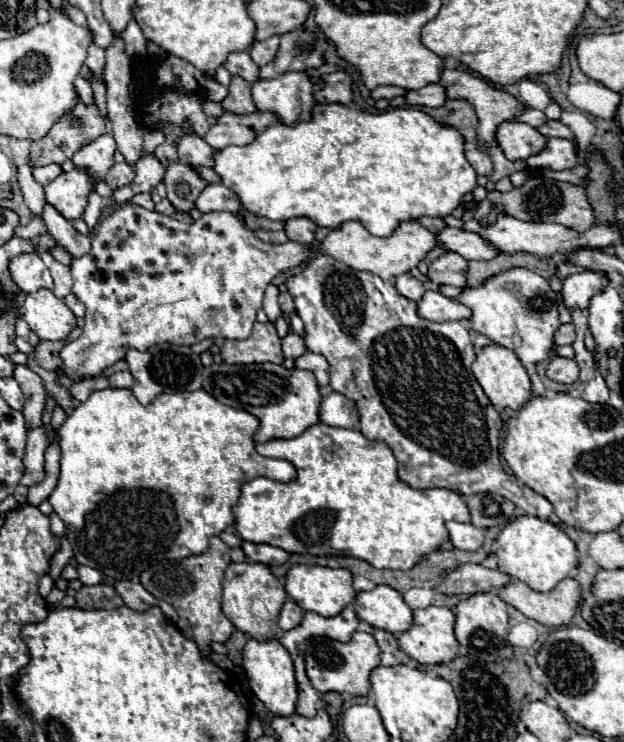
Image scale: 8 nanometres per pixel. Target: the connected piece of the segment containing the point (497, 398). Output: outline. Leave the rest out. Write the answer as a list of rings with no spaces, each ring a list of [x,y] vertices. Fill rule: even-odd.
[[[486,346],[474,360],[472,364],[472,374],[480,382],[482,390],[490,398],[490,402],[496,408],[512,408],[518,410],[522,408],[530,398],[532,398],[532,388],[530,388],[530,378],[526,368],[520,364],[514,352],[502,348],[502,346]]]

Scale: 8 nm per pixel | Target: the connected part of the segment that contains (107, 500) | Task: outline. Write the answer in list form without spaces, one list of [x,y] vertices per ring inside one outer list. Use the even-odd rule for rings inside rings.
[[[106,388],[106,390],[94,392],[86,402],[82,402],[78,408],[74,408],[74,412],[58,428],[58,444],[60,444],[60,450],[62,450],[60,476],[58,476],[58,484],[56,484],[54,492],[48,498],[54,512],[60,516],[60,520],[68,528],[66,538],[72,544],[74,560],[82,566],[90,566],[94,570],[100,570],[106,576],[106,580],[118,582],[118,580],[130,580],[132,576],[140,576],[140,572],[144,572],[144,568],[150,568],[152,562],[160,562],[160,560],[166,560],[166,558],[168,560],[182,560],[182,558],[206,552],[208,550],[208,538],[218,536],[226,526],[230,526],[234,522],[232,506],[238,502],[240,486],[244,482],[248,482],[252,478],[258,478],[258,476],[278,480],[278,482],[290,482],[296,476],[296,470],[290,462],[266,458],[266,456],[260,456],[254,450],[252,436],[254,436],[256,430],[258,430],[258,420],[252,414],[248,414],[244,410],[228,408],[228,406],[220,404],[218,400],[214,400],[212,396],[208,396],[204,390],[160,394],[148,406],[142,406],[134,398],[134,394],[130,390],[124,390],[124,388]]]

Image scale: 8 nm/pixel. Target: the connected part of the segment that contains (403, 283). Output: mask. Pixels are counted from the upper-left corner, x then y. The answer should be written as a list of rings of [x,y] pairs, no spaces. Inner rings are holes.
[[[400,274],[398,278],[396,278],[396,290],[400,292],[400,296],[404,296],[404,298],[408,298],[408,300],[414,300],[414,302],[418,302],[420,298],[422,298],[422,294],[424,294],[424,286],[422,286],[422,282],[420,280],[416,280],[412,274]]]

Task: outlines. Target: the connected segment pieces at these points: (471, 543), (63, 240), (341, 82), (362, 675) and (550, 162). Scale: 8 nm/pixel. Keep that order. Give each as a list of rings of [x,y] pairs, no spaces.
[[[448,522],[446,530],[450,534],[450,542],[458,550],[478,550],[484,542],[482,530],[478,530],[472,524],[460,524],[460,522]]]
[[[50,204],[44,206],[44,224],[48,228],[48,234],[56,240],[56,246],[64,248],[72,258],[80,258],[90,250],[90,238],[80,234],[70,220],[60,216]]]
[[[332,72],[332,74],[322,74],[318,78],[322,82],[322,88],[314,94],[314,100],[318,104],[350,104],[352,102],[352,78],[346,72]]]
[[[354,632],[350,642],[336,642],[336,640],[316,640],[310,642],[304,650],[306,654],[306,672],[312,686],[320,694],[327,692],[340,692],[352,696],[366,696],[370,690],[370,672],[380,666],[380,648],[372,634],[368,632]]]
[[[548,138],[546,146],[526,160],[530,168],[550,168],[550,170],[564,170],[574,168],[580,156],[576,152],[576,144],[562,138]]]

